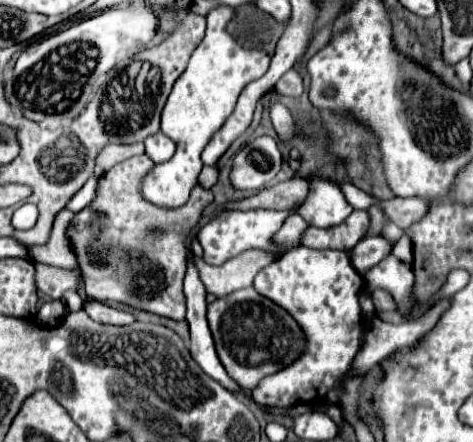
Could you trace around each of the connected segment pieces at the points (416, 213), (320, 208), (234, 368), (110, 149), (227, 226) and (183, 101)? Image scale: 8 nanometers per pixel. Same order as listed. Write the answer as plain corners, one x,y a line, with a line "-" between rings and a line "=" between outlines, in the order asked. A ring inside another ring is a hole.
405,197
405,199
393,199
387,203
381,203
385,213
393,219
393,223
407,231
411,223
417,223
423,219
423,215
429,211
433,199
423,199
423,197
=
321,175
309,177
309,195
297,207
297,215
303,215
303,219
315,227
335,227
343,223
351,211
353,207
347,203
337,181
=
253,287
233,291
231,295
209,303
207,321
223,367
245,391
251,391
251,387
255,387
265,375
277,373
293,363
305,347
305,337
295,319
273,301
263,299
-
223,337
227,337
231,345
221,345
=
135,143
135,145
107,145
99,157
97,163
119,163
123,159
129,159
133,155
143,155
143,143
=
249,209
249,211
225,211
217,219
211,219
197,235
205,251
205,263
223,265
227,259
247,249
267,251
267,243
271,243
275,231
279,231
287,215
289,215
287,211
275,211
275,209
=
217,7
207,15
207,33
201,45
193,51
185,73
173,85
173,91
165,103
161,115
161,131
175,139
177,151
171,161
155,165
141,183
143,199
163,209
183,207
189,199
191,189
197,183
197,175
203,167
201,151
213,137
213,133
225,123
235,109
241,89
265,75
269,69
269,57
265,51
243,49
227,31
227,21
235,15
231,7

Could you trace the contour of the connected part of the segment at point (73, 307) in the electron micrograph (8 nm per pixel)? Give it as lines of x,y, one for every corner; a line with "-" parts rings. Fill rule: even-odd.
67,291
63,298
69,312
76,312
82,308
82,299
76,292

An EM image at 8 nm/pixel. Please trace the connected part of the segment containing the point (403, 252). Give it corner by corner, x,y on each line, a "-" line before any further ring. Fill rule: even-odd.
403,235
401,239
396,243
392,250
392,254
399,260
405,263
411,263
413,260
413,249
407,236

